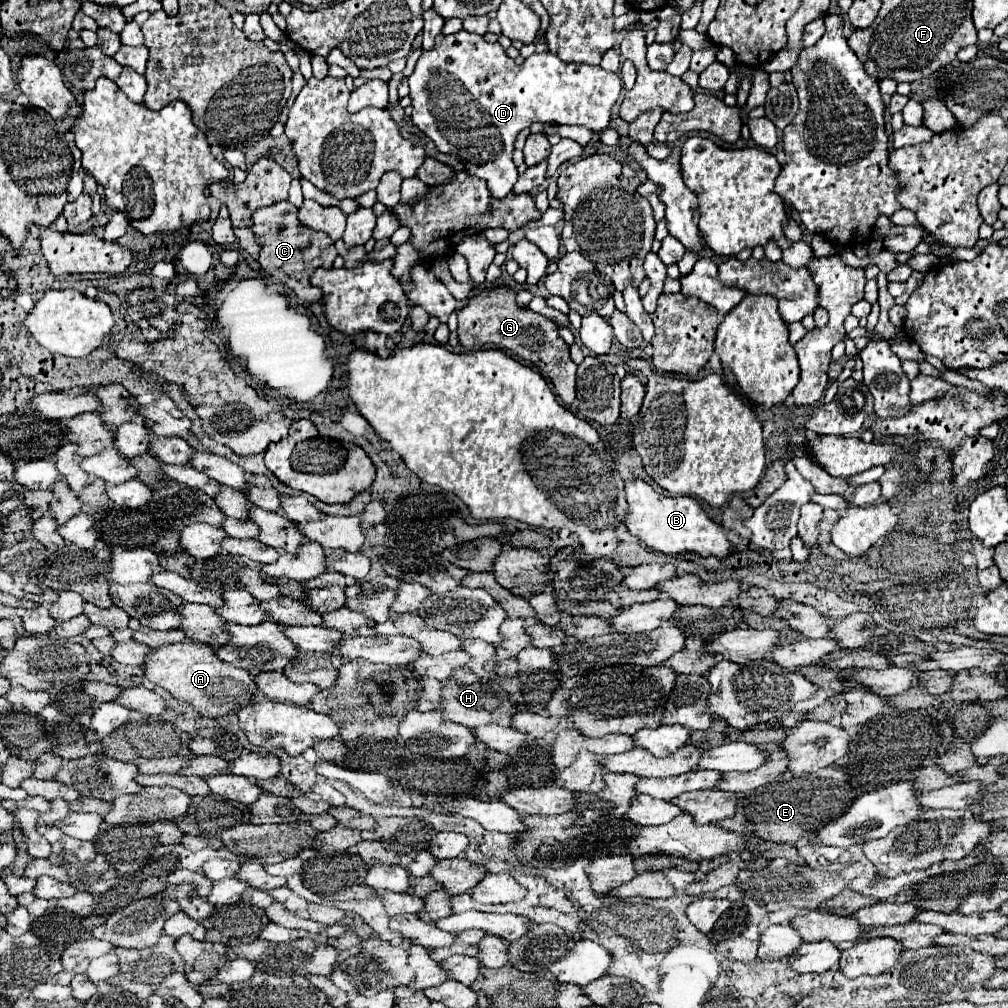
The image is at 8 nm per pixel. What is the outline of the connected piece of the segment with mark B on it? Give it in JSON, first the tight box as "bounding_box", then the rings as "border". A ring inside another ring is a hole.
{"bounding_box":[624,479,732,557],"border":[[[630,479],[624,483],[628,501],[624,525],[650,549],[666,555],[694,551],[704,557],[706,555],[726,557],[732,553],[732,543],[728,541],[726,531],[722,531],[712,519],[708,519],[708,515],[694,497],[666,497],[664,493],[658,493],[652,485],[648,485],[642,479]]]}

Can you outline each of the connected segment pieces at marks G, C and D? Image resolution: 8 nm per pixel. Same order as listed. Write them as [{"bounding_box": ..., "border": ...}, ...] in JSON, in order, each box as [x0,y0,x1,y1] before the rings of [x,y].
[{"bounding_box":[458,285,576,405],"border":[[[496,285],[480,291],[468,299],[468,305],[458,311],[458,337],[460,345],[466,351],[476,351],[486,345],[504,349],[510,355],[516,355],[524,361],[536,365],[542,373],[548,375],[554,385],[556,395],[564,405],[570,405],[576,397],[576,363],[570,359],[566,341],[558,333],[558,325],[526,307],[514,303],[512,287]]]},{"bounding_box":[252,201,338,303],"border":[[[280,201],[270,207],[258,209],[252,215],[252,231],[260,245],[260,267],[272,277],[280,279],[288,289],[292,289],[298,299],[306,303],[318,303],[322,299],[322,291],[318,287],[312,287],[310,275],[318,267],[332,267],[334,259],[338,257],[330,235],[302,225],[298,219],[298,209],[290,201]]]},{"bounding_box":[408,29,622,197],"border":[[[466,29],[452,35],[440,35],[436,45],[420,55],[414,73],[408,77],[408,85],[414,107],[412,123],[436,143],[438,151],[458,157],[468,173],[486,179],[494,197],[506,197],[518,179],[512,151],[516,135],[524,127],[542,121],[556,125],[582,125],[598,133],[608,127],[610,109],[622,91],[622,79],[616,73],[586,63],[564,63],[550,51],[534,53],[524,59],[522,65],[516,65],[514,59],[504,53],[500,43],[488,43],[482,35],[468,33]]]}]

